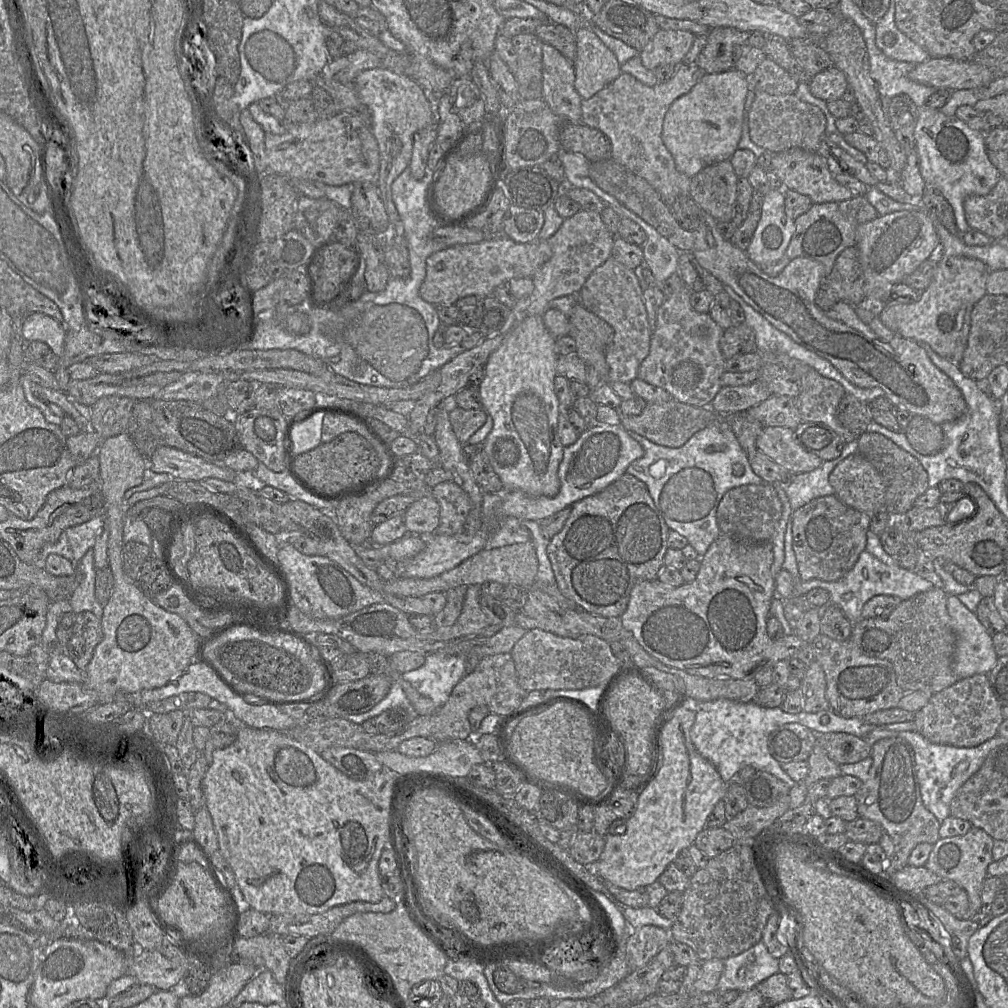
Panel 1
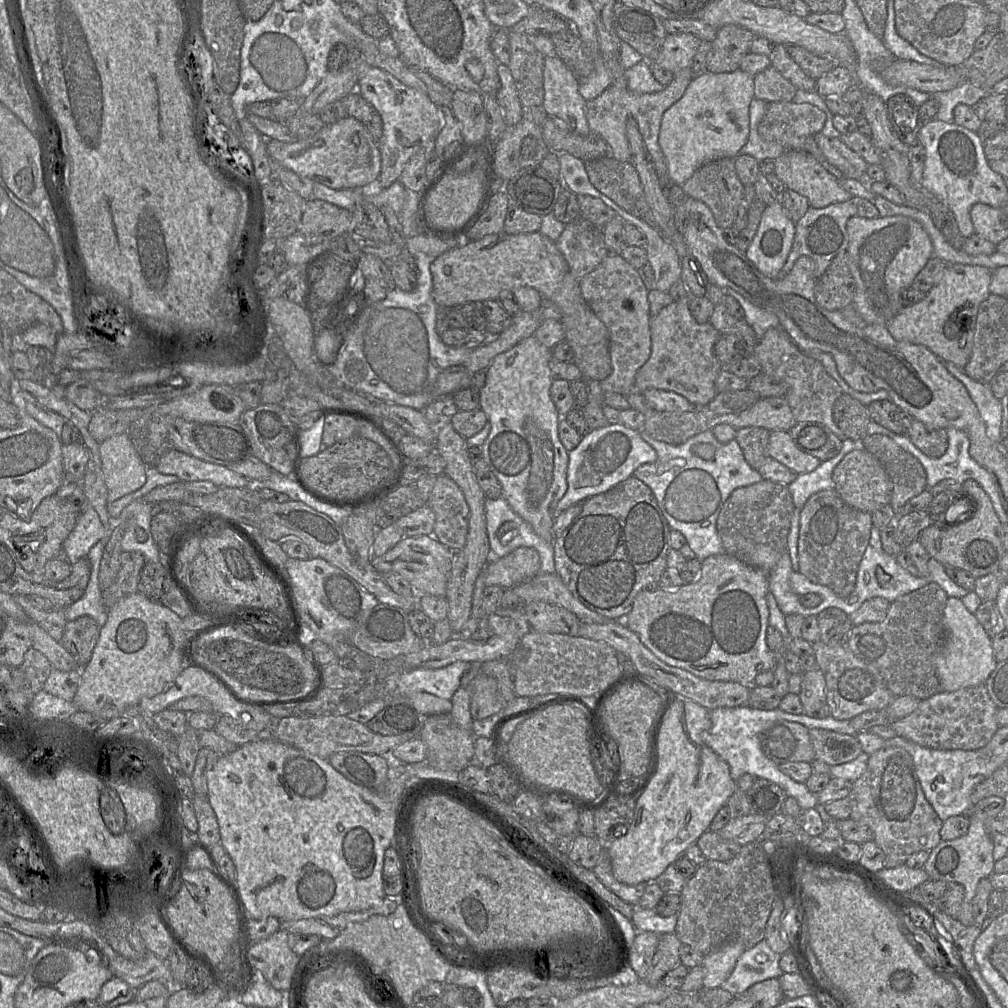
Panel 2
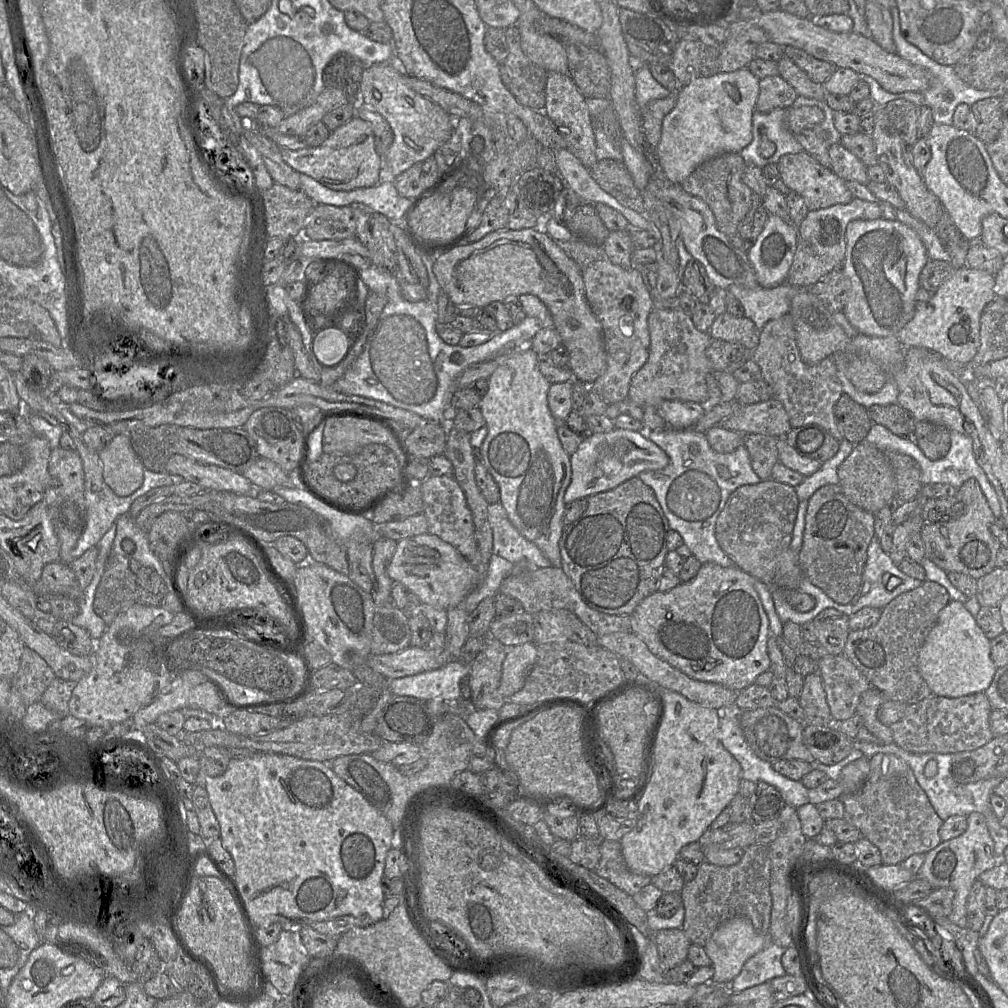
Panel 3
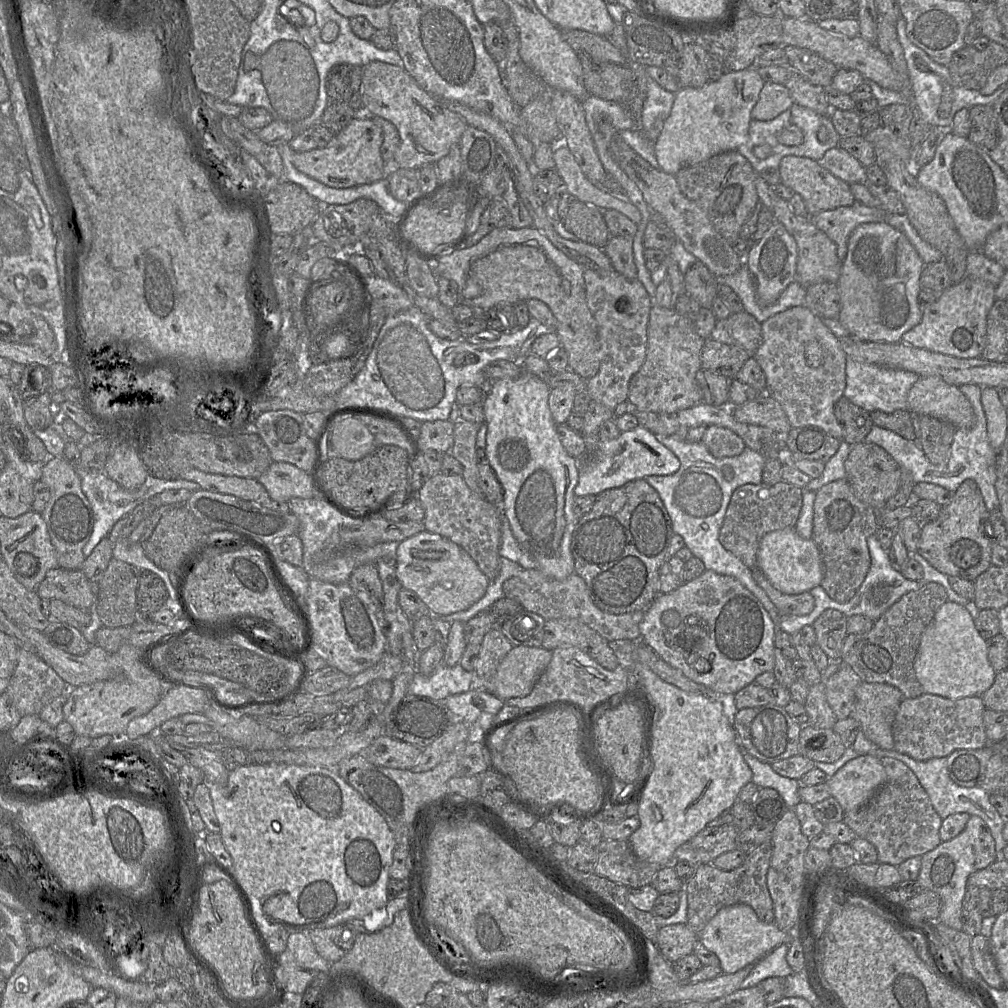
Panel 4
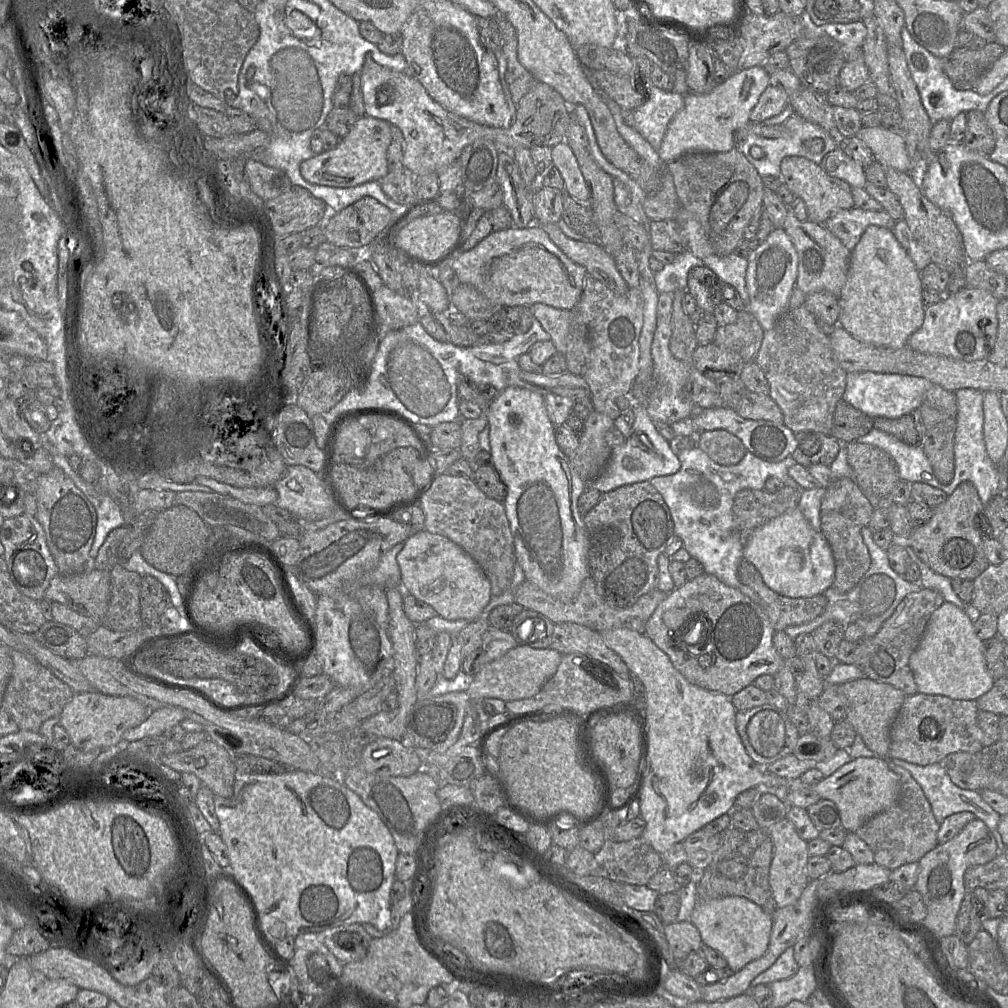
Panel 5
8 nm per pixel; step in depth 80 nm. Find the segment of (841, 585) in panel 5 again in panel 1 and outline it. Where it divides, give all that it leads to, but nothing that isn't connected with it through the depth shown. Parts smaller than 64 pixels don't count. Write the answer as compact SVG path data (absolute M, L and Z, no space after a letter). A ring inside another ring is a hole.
M835 495L815 498L793 511L792 532L799 578L833 582L844 577L865 550L871 515L842 503Z

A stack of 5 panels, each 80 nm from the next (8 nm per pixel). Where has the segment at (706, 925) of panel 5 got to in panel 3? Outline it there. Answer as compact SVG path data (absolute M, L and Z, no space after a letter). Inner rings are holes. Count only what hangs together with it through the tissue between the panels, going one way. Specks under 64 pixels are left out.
M746 917L722 923L704 945L714 970L712 982L729 985L745 962L770 943L769 934L757 933Z

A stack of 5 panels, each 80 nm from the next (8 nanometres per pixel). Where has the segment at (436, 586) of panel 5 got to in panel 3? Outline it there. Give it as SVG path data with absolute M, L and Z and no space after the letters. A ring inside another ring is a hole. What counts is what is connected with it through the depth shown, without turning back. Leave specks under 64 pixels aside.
M428 532L399 540L387 573L412 591L422 604L445 610L461 605L477 587L477 573L471 563L452 545Z

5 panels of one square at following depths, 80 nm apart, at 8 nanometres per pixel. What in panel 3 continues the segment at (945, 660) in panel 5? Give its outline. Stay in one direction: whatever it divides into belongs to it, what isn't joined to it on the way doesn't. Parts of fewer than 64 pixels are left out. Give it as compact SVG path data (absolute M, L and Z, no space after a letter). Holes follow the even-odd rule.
M950 600L941 610L919 652L918 669L937 696L961 697L985 692L990 686L997 670L991 659L990 640L963 603Z

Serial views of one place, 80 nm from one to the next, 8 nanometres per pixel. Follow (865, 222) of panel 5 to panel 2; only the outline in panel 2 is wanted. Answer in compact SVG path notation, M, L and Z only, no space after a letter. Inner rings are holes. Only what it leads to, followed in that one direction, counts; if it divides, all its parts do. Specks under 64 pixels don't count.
M857 196L824 208L809 207L805 215L795 223L795 236L787 260L779 273L772 279L783 279L801 256L810 257L815 262L815 276L816 279L819 279L838 254L847 252L849 239L846 224L848 220L852 217L872 219L879 216L879 211L872 201Z

